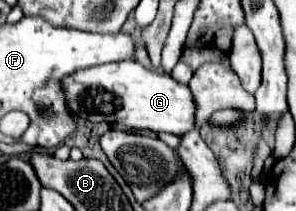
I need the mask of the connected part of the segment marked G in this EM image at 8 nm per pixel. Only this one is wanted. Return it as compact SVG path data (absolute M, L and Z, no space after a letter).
M121 61L121 63L107 63L99 67L89 67L83 71L77 71L69 77L63 79L65 85L65 95L71 111L77 117L101 123L119 123L127 129L149 129L155 133L173 133L173 135L185 135L195 127L195 99L189 89L189 85L183 85L175 81L171 75L165 75L159 69L147 69L137 61Z

